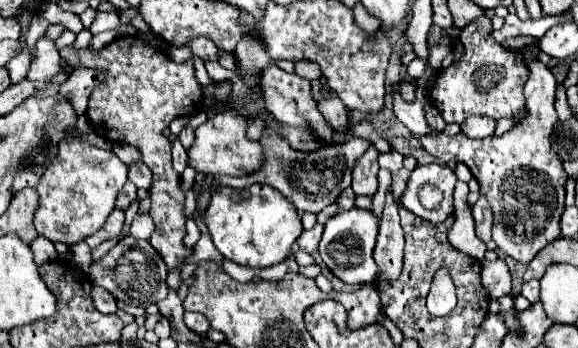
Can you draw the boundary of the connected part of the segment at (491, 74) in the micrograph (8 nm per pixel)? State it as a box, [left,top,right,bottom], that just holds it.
[430,17,528,123]

